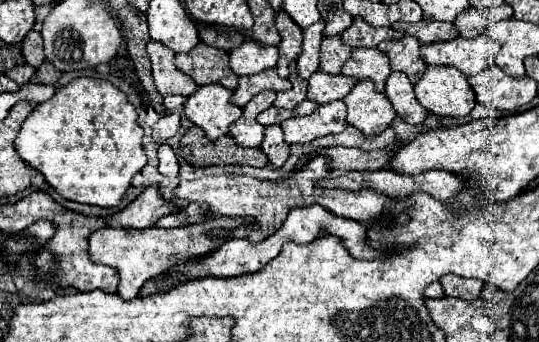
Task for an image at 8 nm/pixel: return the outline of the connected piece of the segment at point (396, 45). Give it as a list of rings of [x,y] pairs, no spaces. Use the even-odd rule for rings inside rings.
[[[403,36],[401,40],[389,40],[389,42],[381,42],[377,48],[387,54],[387,58],[391,60],[391,68],[399,70],[403,74],[407,74],[409,82],[415,84],[421,74],[425,72],[425,62],[419,56],[419,40],[411,38],[411,36]]]

